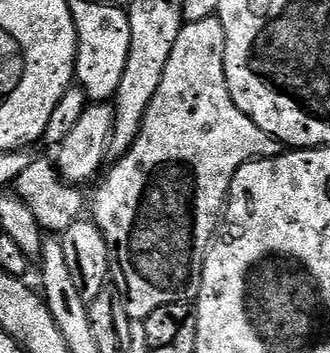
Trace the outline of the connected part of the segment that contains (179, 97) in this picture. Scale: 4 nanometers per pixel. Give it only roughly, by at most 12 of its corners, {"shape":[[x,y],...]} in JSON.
{"shape":[[219,17],[185,23],[90,217],[124,309],[195,302],[234,175]]}

